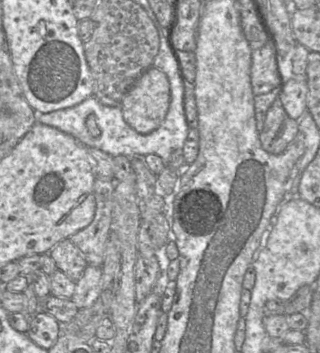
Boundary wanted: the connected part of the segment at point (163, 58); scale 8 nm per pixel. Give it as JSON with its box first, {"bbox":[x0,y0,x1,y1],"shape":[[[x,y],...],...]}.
{"bbox":[36,26,188,165],"shape":[[[155,26],[160,40],[159,51],[153,60],[153,66],[163,71],[170,83],[170,104],[165,119],[161,125],[148,134],[140,134],[131,128],[123,118],[120,106],[106,106],[91,96],[81,103],[65,109],[49,113],[36,113],[36,123],[42,123],[73,136],[86,147],[94,147],[111,156],[127,157],[156,154],[167,165],[173,151],[182,149],[188,135],[188,123],[184,109],[184,78],[175,51],[166,41],[165,29]]]}

